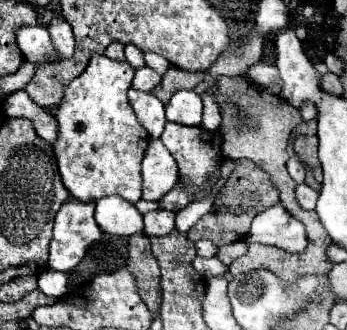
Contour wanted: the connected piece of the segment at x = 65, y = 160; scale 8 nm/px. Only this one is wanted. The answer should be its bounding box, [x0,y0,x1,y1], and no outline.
[54,55,150,203]

